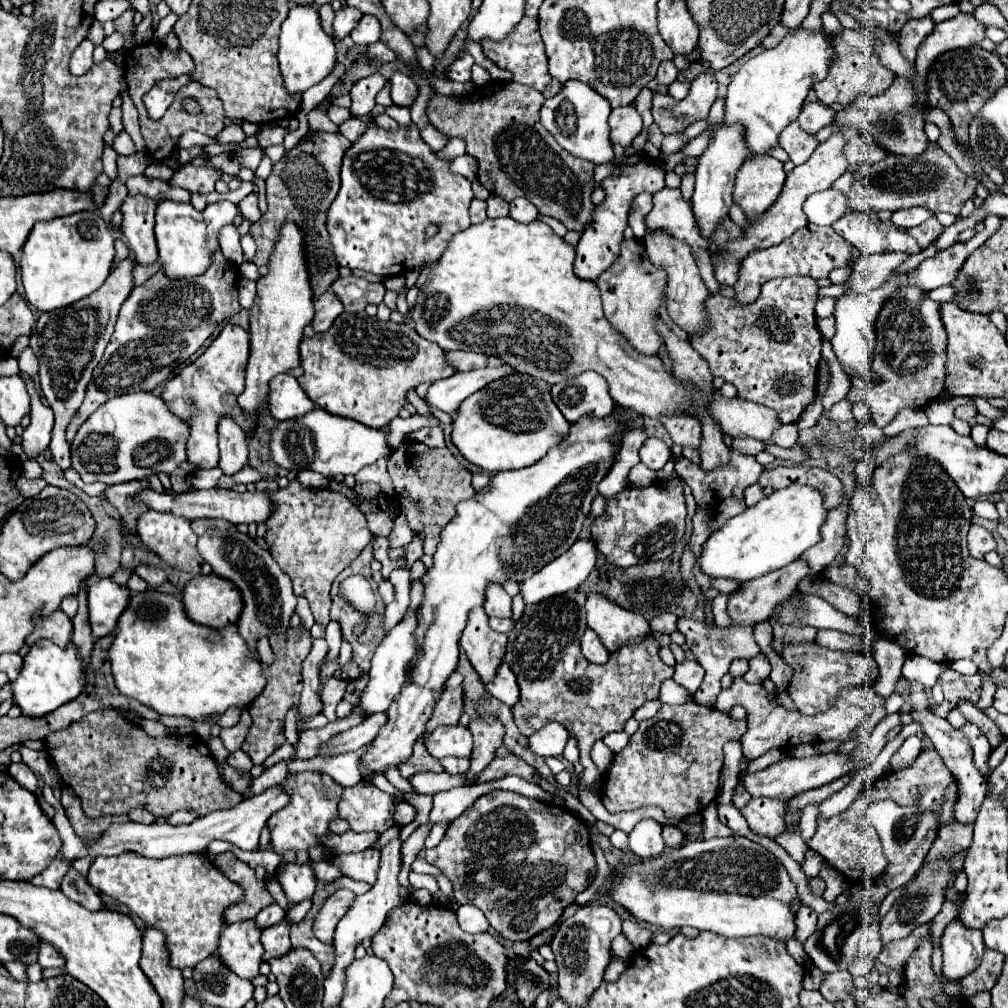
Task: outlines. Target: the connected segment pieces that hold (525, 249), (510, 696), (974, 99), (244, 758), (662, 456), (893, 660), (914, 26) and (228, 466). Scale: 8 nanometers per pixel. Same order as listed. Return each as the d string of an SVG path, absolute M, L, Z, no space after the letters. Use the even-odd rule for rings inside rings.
M497 217L475 223L453 235L453 241L421 287L411 315L415 329L421 337L435 341L441 349L493 355L511 365L517 373L527 373L547 381L549 385L581 375L583 371L595 371L607 381L609 395L617 405L643 417L657 421L675 415L699 417L701 407L695 399L695 393L699 393L697 385L691 381L679 381L659 355L643 355L635 351L625 335L615 331L615 327L607 321L597 283L577 277L573 261L575 247L555 235L555 231L539 219L527 225L515 221L513 217Z
M507 663L501 665L501 671L497 671L497 679L493 679L493 683L489 683L487 691L509 707L515 707L519 703L517 677L513 675L513 671L509 669Z
M969 47L969 49L955 49L943 53L929 71L929 105L943 109L953 123L953 129L957 133L957 139L963 145L969 145L969 125L979 115L981 107L993 97L993 93L1003 87L1005 81L1005 65L1001 59L985 51L981 47Z
M243 749L233 751L233 753L227 757L227 763L229 763L231 767L235 767L235 769L247 769L247 771L253 767L253 761L249 759L249 755L247 755Z
M649 437L639 449L639 457L641 457L641 463L645 463L649 469L659 471L671 459L671 449L661 439Z
M877 639L869 645L869 653L873 655L873 659L879 665L879 679L875 683L875 691L883 697L889 697L893 693L893 687L897 683L897 679L901 677L901 667L907 659L905 651L901 647L897 647L895 643L889 643L887 639Z
M927 15L925 19L911 19L903 25L903 29L899 31L897 35L897 41L899 41L899 49L901 49L901 55L907 59L907 61L915 61L915 55L917 55L917 49L921 45L921 41L933 31L933 19Z
M229 415L219 419L219 451L219 467L225 475L235 475L247 465L247 435Z

